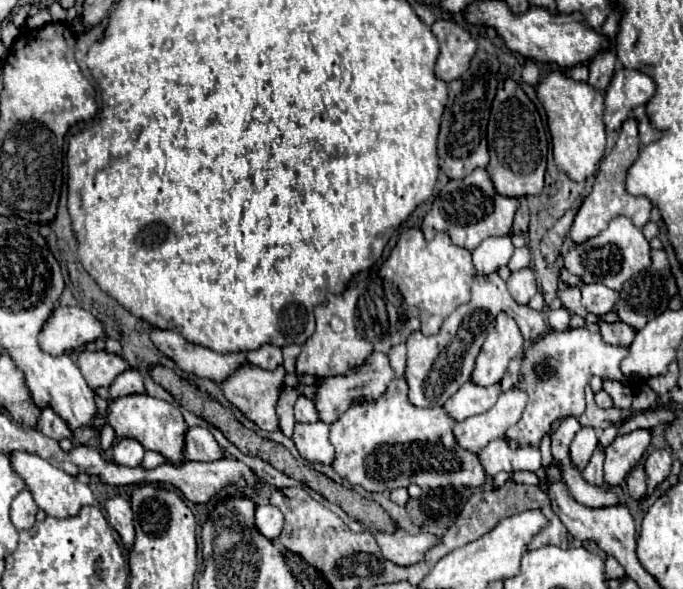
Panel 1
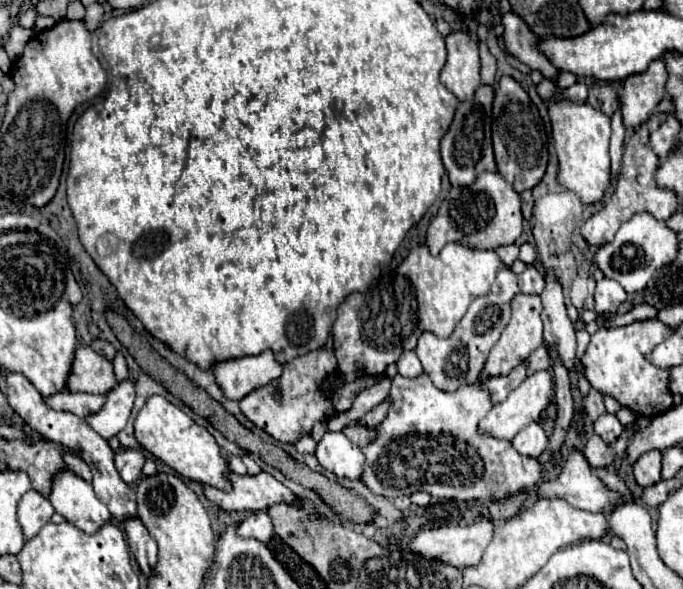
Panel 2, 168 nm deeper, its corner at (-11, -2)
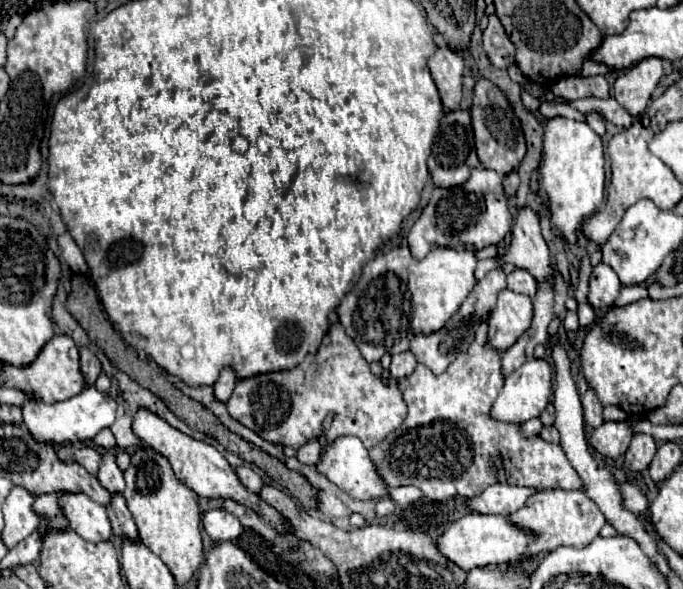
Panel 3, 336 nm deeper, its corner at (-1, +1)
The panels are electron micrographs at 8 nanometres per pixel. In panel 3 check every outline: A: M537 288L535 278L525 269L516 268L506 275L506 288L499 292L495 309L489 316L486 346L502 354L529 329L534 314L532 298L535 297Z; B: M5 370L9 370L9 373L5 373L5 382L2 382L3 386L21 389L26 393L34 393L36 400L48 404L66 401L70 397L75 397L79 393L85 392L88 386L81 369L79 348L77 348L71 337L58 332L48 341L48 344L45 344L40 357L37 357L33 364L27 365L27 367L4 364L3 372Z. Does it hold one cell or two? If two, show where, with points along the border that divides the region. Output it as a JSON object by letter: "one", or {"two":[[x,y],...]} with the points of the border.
{"A":{"two":[[506,288],[514,292],[526,294],[531,298]]},"B":"one"}

